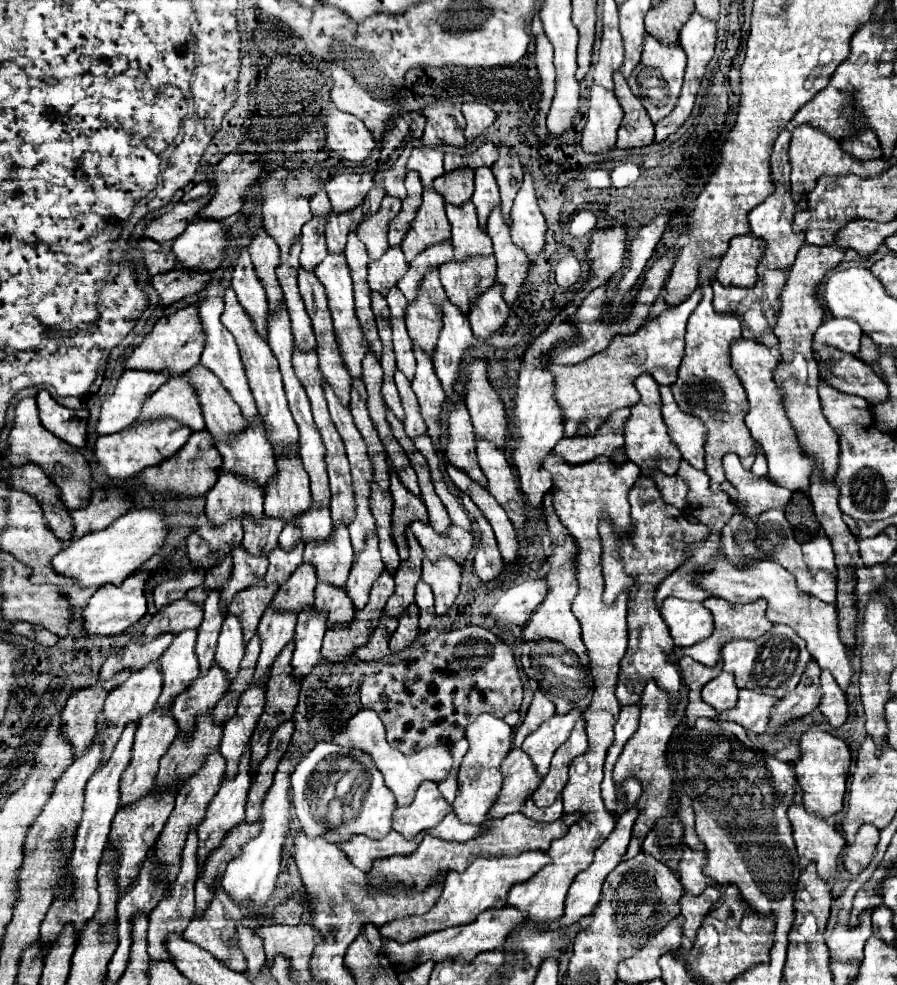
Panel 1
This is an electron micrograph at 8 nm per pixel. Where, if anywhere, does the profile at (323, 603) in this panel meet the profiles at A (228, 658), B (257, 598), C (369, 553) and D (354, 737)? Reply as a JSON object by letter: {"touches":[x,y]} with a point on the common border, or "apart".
{"A":"apart","B":"apart","C":{"touches":[349,598]},"D":"apart"}

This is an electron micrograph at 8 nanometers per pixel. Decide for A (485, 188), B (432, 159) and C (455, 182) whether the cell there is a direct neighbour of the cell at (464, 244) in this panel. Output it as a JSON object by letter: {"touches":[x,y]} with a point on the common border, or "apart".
{"A":{"touches":[477,216]},"B":"apart","C":{"touches":[457,206]}}

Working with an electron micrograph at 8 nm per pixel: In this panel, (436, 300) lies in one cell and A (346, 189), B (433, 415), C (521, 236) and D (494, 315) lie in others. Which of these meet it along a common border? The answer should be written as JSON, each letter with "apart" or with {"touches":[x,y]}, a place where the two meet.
{"A":"apart","B":{"touches":[423,351]},"C":"apart","D":"apart"}

